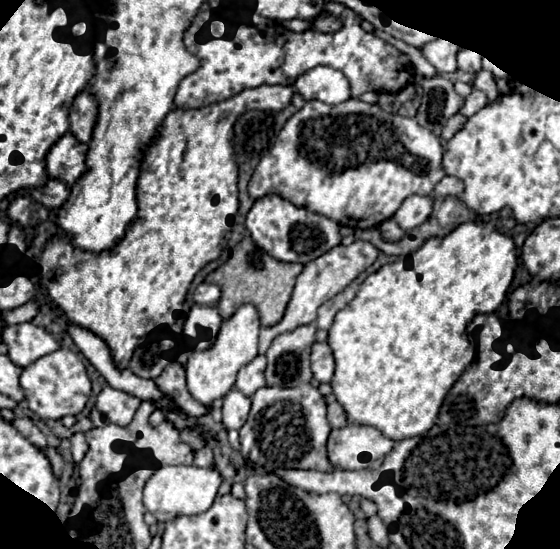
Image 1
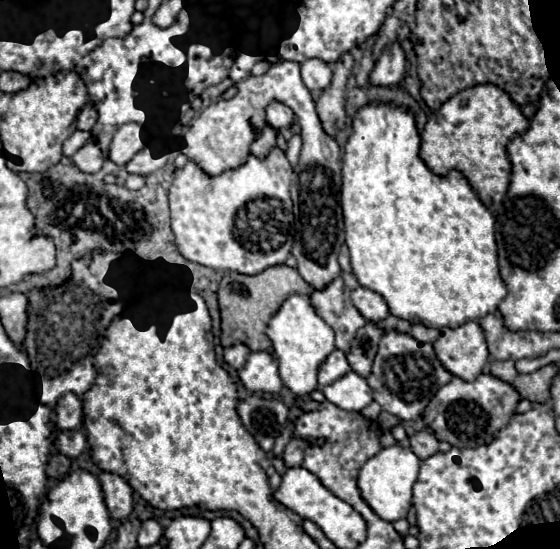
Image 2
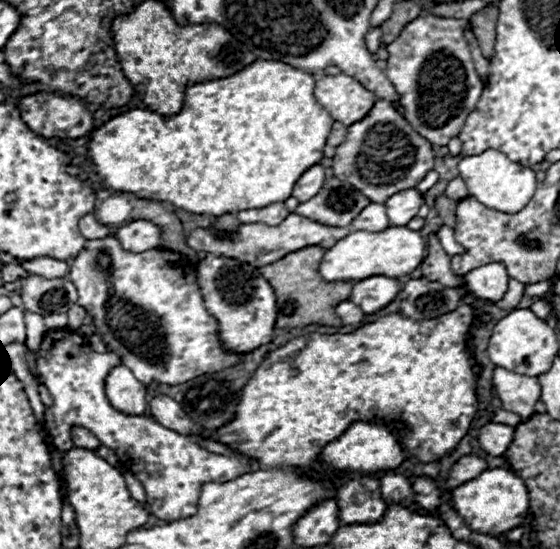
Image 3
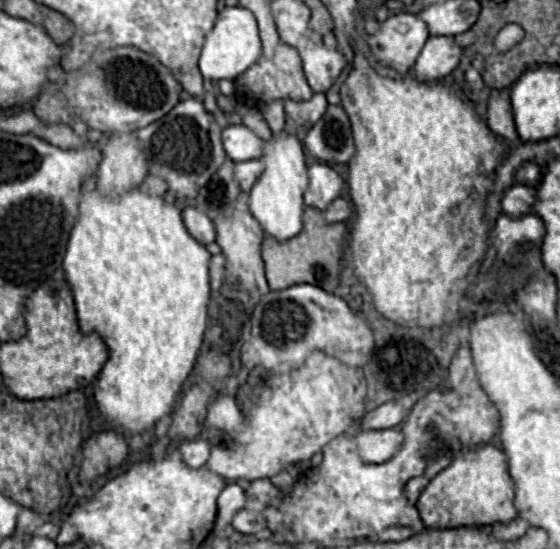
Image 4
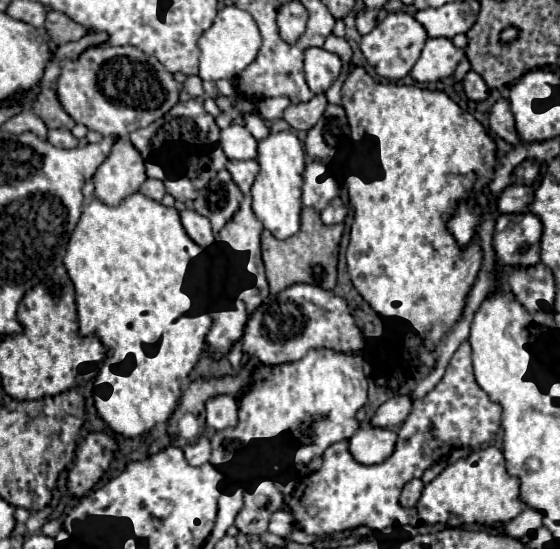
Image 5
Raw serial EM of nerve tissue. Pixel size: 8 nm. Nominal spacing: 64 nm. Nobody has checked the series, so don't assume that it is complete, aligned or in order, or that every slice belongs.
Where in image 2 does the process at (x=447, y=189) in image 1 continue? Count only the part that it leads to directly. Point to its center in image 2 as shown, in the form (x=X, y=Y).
(x=316, y=74)

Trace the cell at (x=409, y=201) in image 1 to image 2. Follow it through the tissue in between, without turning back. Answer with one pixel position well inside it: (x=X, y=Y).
(x=278, y=115)

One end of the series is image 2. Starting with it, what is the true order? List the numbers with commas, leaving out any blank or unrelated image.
2, 4, 5, 3, 1

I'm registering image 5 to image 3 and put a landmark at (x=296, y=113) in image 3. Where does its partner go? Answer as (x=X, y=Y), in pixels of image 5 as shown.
(x=124, y=231)

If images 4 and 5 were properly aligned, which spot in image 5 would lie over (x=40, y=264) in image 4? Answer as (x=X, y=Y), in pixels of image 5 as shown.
(x=40, y=264)

